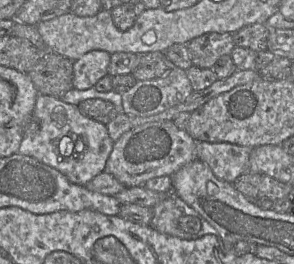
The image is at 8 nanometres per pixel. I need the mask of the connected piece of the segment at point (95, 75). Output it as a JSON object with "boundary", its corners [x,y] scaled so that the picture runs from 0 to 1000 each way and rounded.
{"boundary":[[[350,189],[296,197],[252,231],[248,330],[296,341],[367,280],[378,205]]]}

